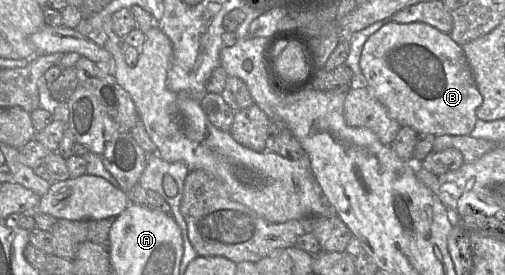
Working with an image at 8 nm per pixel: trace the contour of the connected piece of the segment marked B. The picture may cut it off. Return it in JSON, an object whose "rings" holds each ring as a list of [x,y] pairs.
{"rings":[[[390,21],[367,39],[359,65],[372,94],[401,127],[409,126],[418,134],[430,132],[433,135],[469,135],[474,129],[476,111],[482,104],[482,95],[476,86],[462,46],[449,34],[423,22],[402,24]]]}

